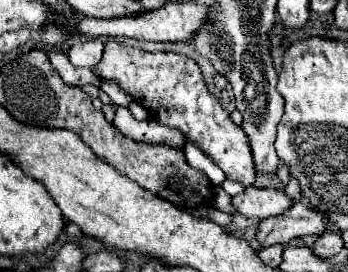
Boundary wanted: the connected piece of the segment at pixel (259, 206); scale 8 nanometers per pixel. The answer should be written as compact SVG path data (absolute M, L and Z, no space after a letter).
M245 189L241 195L233 197L231 201L237 215L243 215L247 219L265 219L281 215L291 207L291 201L285 191L277 189Z

